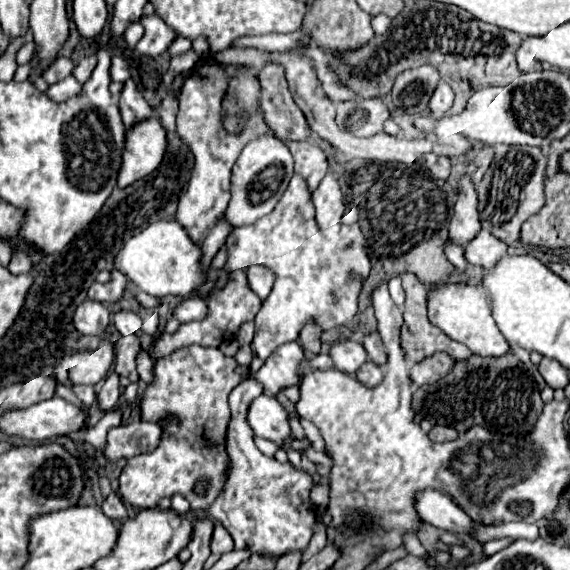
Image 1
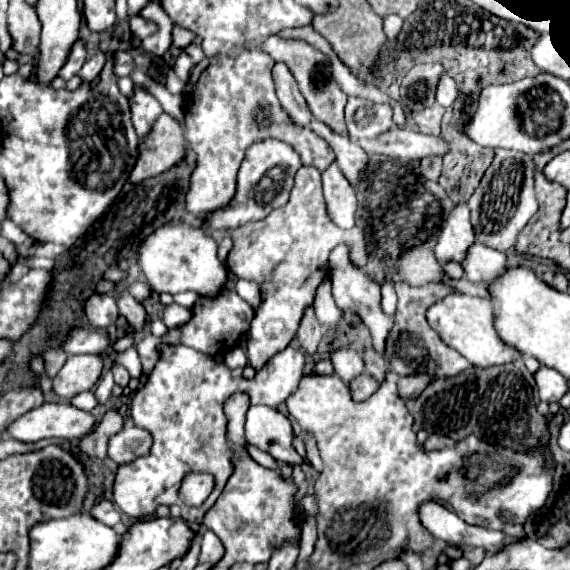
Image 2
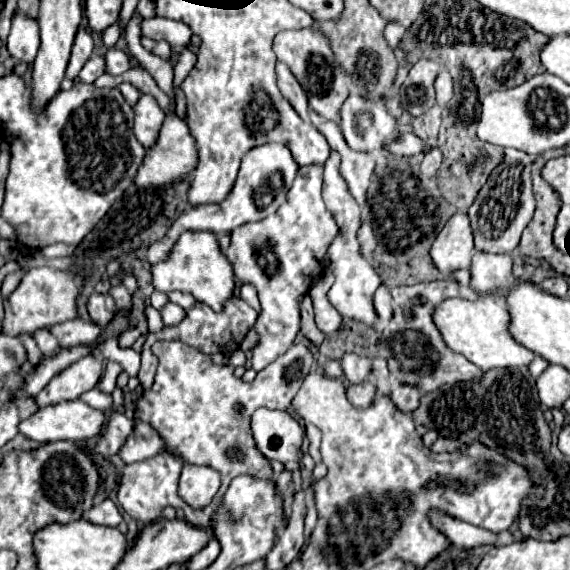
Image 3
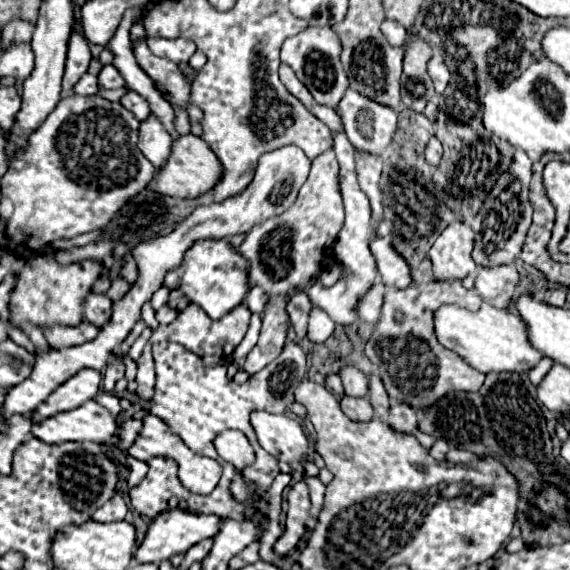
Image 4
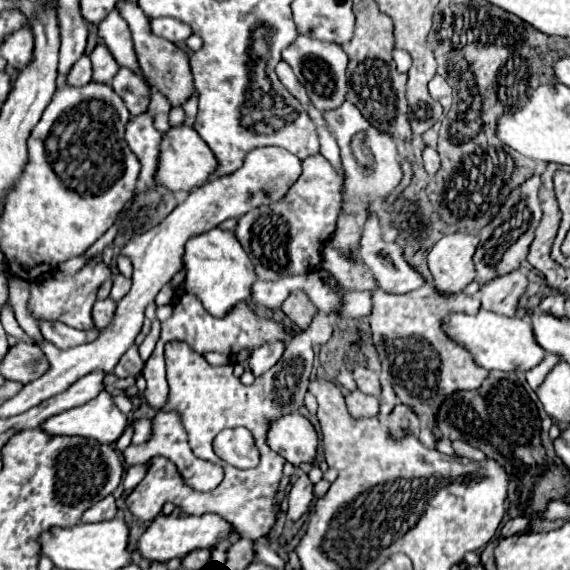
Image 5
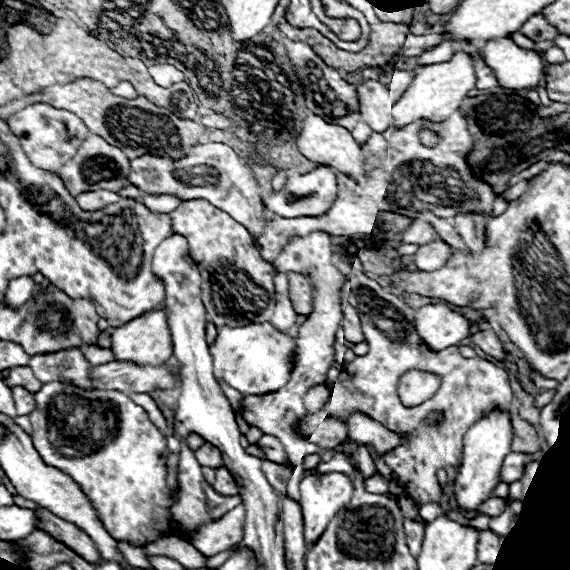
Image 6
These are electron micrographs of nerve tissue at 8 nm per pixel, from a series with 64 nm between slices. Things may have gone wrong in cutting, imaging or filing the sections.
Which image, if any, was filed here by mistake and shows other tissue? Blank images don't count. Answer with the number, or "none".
none

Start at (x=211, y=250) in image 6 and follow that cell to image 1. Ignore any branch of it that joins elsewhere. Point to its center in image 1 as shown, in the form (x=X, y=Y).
(x=321, y=265)

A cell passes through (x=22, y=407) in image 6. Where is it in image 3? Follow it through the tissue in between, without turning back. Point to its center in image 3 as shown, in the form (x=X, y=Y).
(x=96, y=66)

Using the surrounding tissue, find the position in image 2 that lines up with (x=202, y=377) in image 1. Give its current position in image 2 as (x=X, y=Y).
(x=194, y=383)

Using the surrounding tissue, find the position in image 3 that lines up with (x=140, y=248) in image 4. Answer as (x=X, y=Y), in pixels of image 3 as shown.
(x=133, y=250)

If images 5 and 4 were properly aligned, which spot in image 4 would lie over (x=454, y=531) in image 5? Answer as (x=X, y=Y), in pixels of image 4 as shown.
(x=460, y=544)

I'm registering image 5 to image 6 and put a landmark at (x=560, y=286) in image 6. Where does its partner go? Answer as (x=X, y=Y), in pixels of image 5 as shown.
(x=391, y=531)

